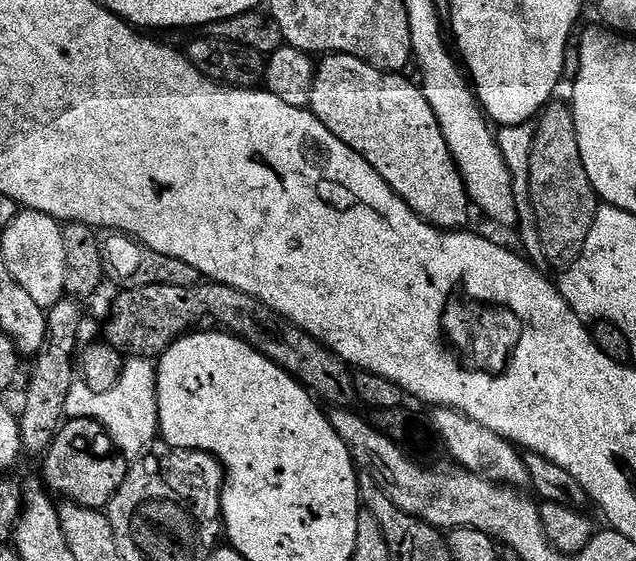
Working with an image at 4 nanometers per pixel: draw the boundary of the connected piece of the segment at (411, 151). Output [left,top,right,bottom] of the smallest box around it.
[312,55,470,231]

